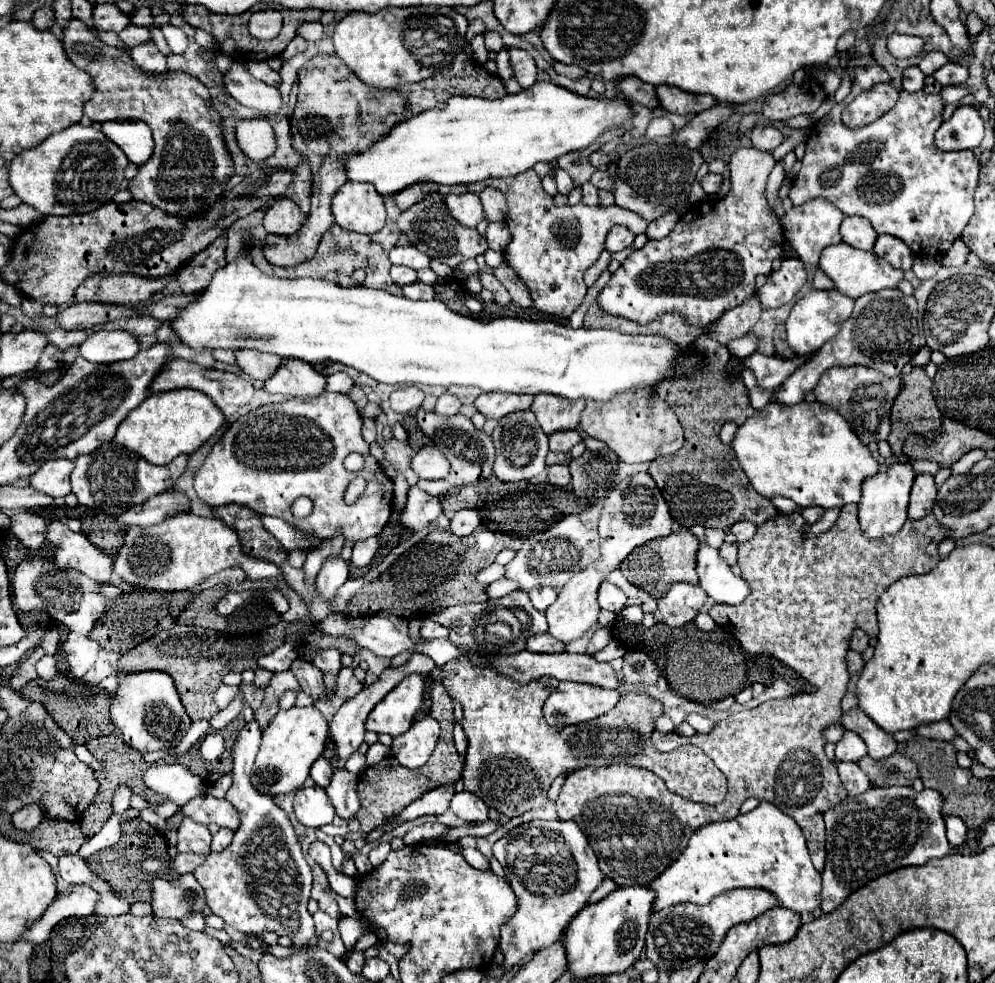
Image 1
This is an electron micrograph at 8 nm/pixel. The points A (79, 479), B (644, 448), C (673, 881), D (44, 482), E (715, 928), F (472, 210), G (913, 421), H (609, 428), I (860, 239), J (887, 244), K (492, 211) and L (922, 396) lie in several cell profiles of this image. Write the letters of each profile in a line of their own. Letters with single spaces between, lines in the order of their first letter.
A
B H
C
D
E
F
G L
I
J
K

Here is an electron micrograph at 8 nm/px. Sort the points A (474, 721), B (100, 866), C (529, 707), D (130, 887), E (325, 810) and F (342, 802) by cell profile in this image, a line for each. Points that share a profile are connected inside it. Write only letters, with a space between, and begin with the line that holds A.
A C
B D
E
F

